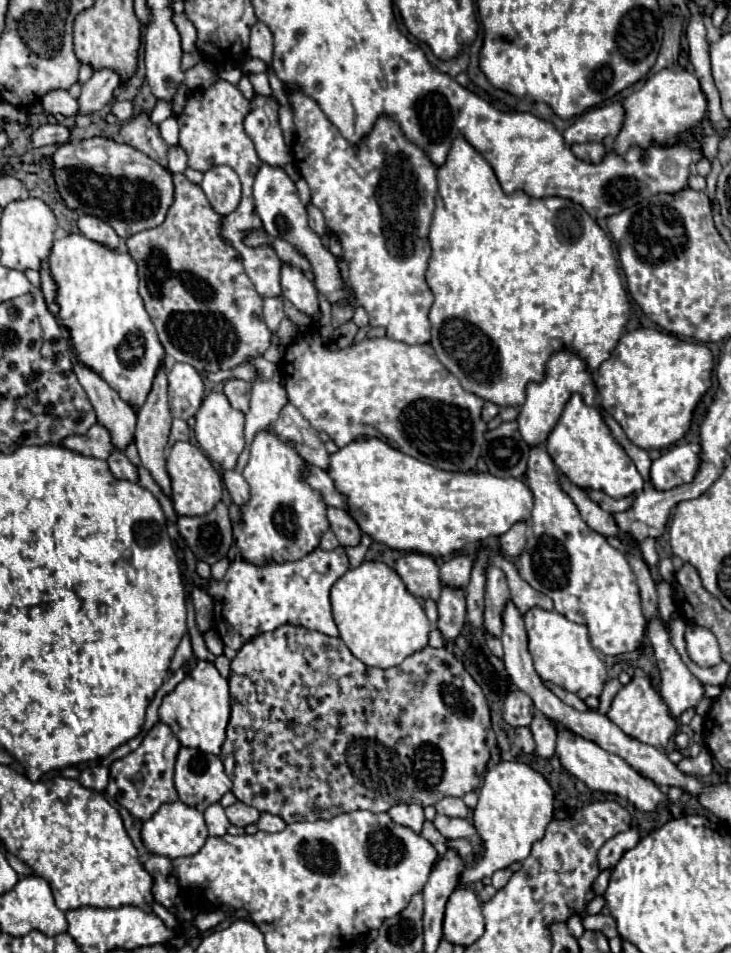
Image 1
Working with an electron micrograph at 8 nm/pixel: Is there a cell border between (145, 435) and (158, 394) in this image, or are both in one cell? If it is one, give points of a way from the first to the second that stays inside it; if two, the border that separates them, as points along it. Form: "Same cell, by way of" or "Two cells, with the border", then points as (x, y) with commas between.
Same cell, by way of (161, 416)

